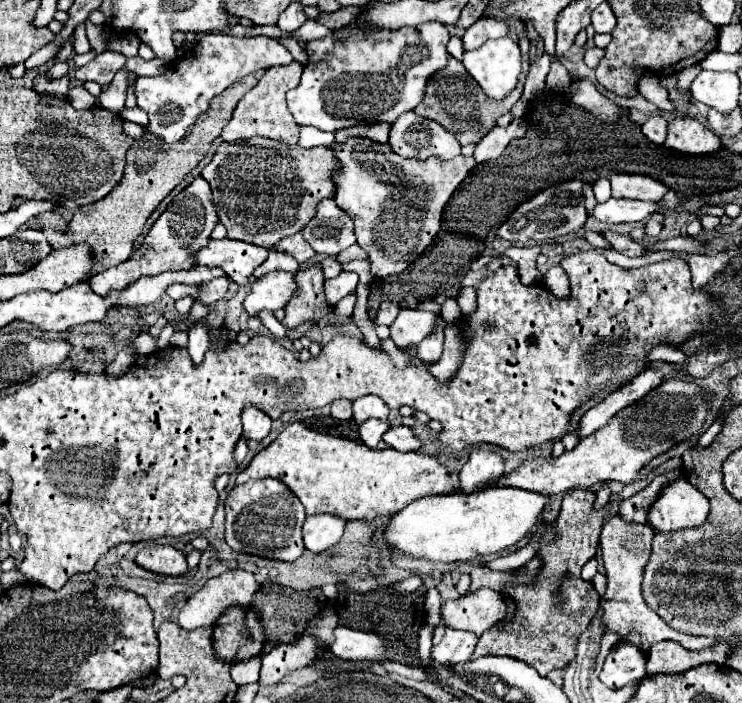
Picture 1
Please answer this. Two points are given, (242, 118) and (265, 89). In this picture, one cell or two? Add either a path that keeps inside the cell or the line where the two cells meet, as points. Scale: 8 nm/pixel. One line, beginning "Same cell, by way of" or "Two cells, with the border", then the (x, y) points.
Same cell, by way of (248, 101)

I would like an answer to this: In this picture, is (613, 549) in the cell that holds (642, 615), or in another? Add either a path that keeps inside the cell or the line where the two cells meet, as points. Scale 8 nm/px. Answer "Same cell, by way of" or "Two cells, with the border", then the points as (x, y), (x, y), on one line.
Same cell, by way of (624, 557)

